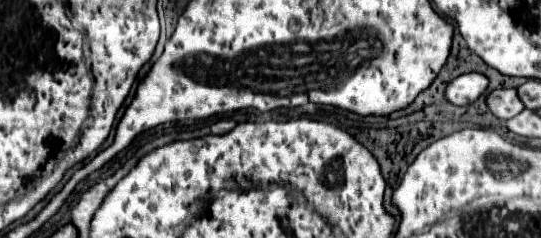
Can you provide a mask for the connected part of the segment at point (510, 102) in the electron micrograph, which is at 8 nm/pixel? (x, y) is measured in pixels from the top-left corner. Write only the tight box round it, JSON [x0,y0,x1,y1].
[488,89,524,121]

